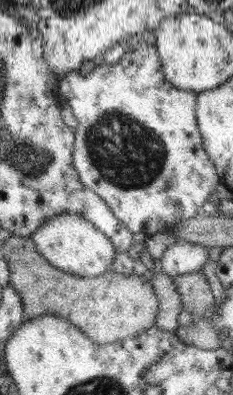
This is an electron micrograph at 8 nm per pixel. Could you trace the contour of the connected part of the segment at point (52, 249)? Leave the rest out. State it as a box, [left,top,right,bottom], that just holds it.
[30,214,115,277]

